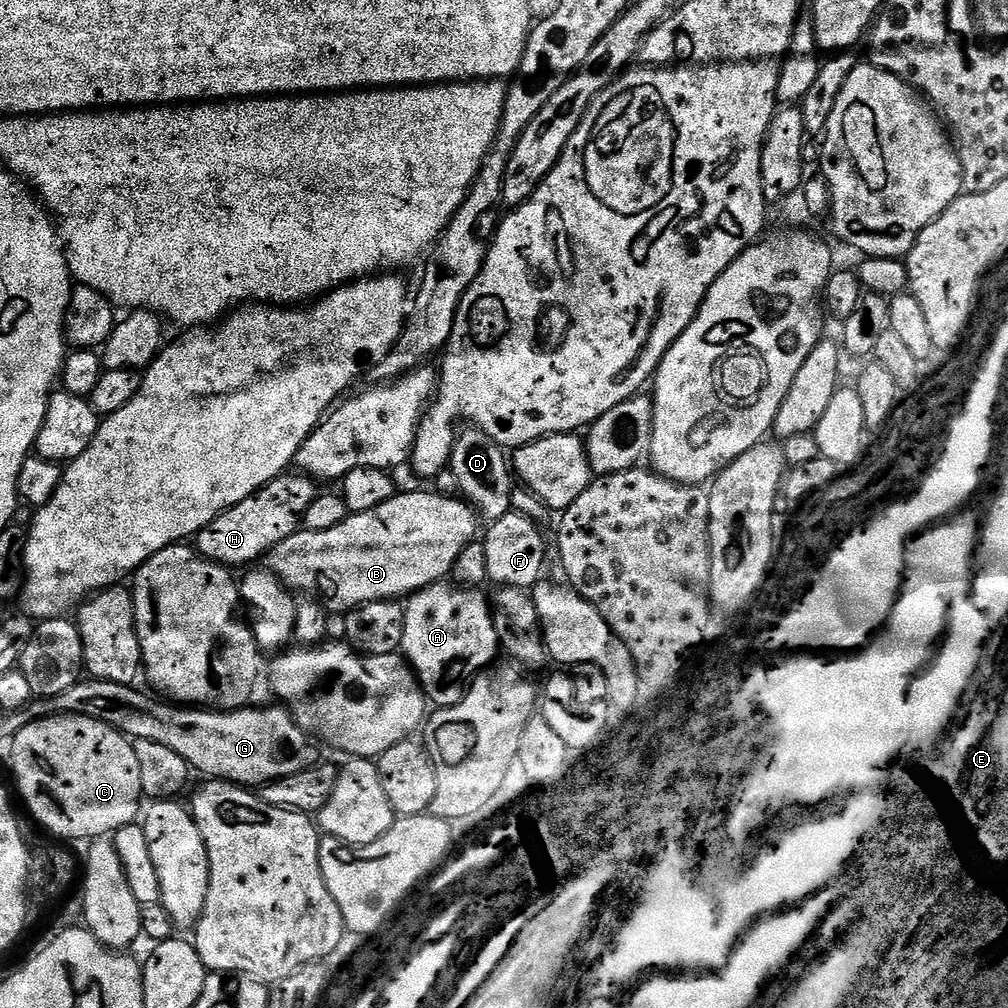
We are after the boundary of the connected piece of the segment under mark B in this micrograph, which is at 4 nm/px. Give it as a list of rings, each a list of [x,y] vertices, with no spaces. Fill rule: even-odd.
[[[400,490],[382,502],[382,506],[351,513],[341,524],[330,530],[301,530],[286,538],[286,542],[278,542],[278,546],[274,546],[274,550],[266,557],[266,567],[289,590],[319,598],[329,613],[347,614],[375,600],[400,600],[426,586],[441,583],[451,573],[462,550],[466,550],[466,546],[477,539],[476,520],[476,509],[456,496],[443,496],[435,490]]]

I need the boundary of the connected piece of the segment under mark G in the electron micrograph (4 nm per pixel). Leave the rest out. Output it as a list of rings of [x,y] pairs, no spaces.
[[[84,678],[62,694],[33,703],[30,712],[36,718],[49,714],[94,718],[133,741],[145,739],[174,750],[188,763],[193,773],[201,772],[204,778],[235,782],[240,786],[263,786],[305,772],[317,763],[313,741],[303,728],[296,725],[291,712],[283,706],[205,710],[199,706],[177,706],[172,702],[159,704],[143,696],[138,689],[131,684]]]

